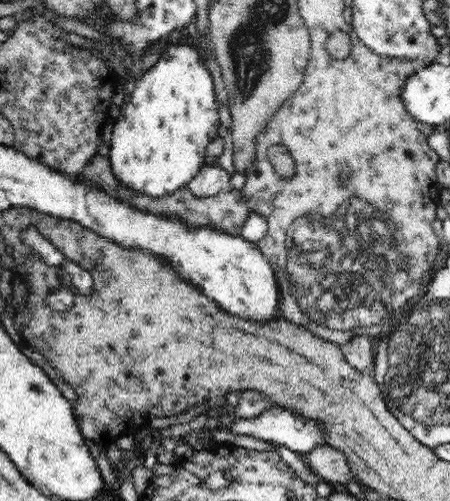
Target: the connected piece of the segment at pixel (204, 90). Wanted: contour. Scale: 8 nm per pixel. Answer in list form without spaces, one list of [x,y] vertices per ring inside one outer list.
[[[173,40],[167,42],[167,52],[163,52],[162,55],[163,58],[136,82],[131,99],[121,110],[123,118],[113,122],[108,154],[112,171],[121,184],[127,184],[128,188],[155,197],[167,196],[179,188],[188,186],[206,164],[207,144],[219,136],[220,127],[219,102],[213,91],[211,74],[205,68],[206,61],[191,46],[173,45]]]

